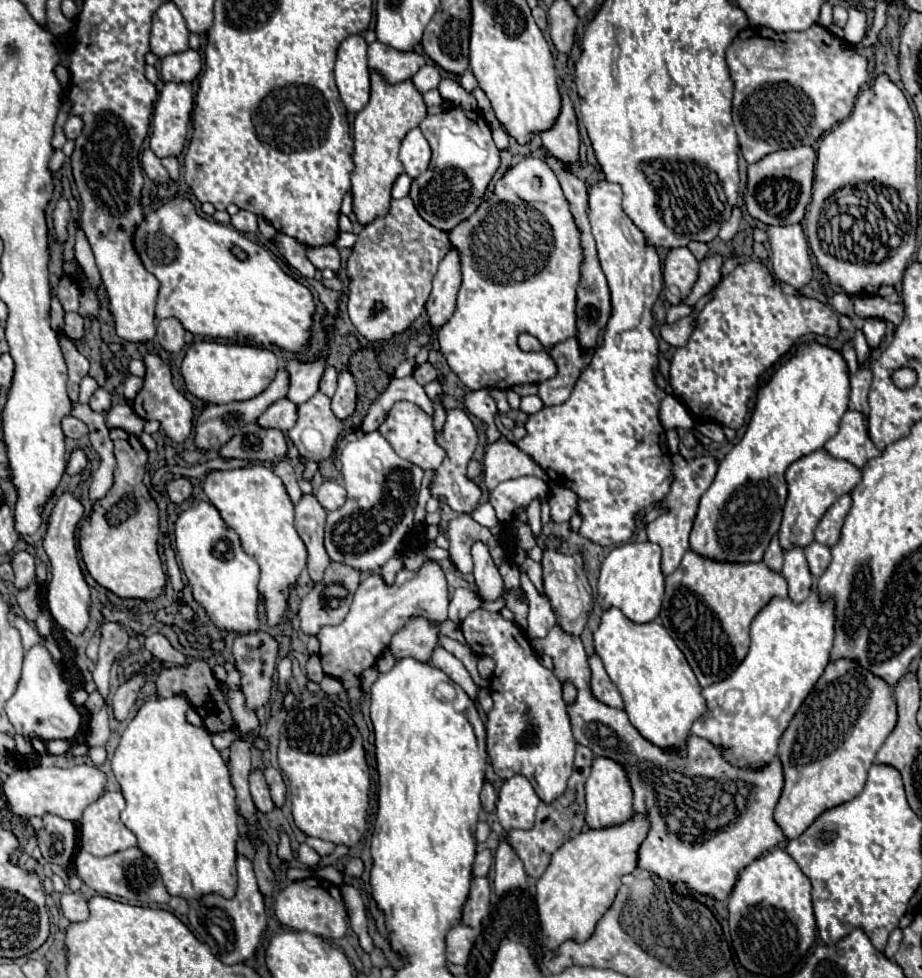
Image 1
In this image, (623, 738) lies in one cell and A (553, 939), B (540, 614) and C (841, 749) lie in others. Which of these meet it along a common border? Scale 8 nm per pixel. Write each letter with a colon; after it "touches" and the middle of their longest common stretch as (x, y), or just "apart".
A: touches (648, 832)
B: touches (541, 638)
C: touches (779, 798)

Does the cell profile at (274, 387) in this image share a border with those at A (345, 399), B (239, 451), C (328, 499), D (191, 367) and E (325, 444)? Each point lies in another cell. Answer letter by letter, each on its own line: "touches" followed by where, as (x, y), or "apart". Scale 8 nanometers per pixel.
A: apart
B: touches (236, 433)
C: apart
D: touches (247, 398)
E: apart

